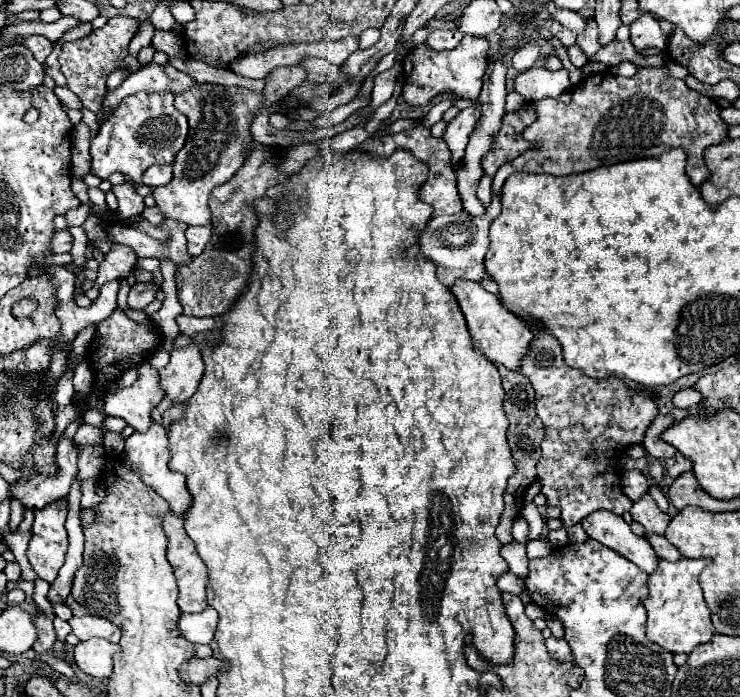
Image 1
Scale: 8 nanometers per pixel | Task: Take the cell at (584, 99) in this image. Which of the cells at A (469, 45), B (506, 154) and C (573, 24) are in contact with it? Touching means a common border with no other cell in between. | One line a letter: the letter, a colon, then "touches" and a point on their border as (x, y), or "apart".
A: apart
B: touches (524, 139)
C: apart

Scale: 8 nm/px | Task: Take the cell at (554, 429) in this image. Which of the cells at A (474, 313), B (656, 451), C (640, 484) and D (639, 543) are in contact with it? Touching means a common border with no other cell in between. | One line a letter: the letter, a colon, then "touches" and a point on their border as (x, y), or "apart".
A: touches (528, 346)
B: touches (646, 429)
C: touches (623, 489)
D: touches (599, 509)

